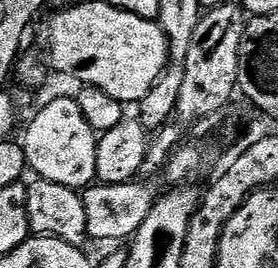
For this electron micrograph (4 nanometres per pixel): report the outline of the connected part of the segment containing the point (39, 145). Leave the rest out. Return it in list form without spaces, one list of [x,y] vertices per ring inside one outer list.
[[[74,97],[55,98],[35,114],[27,126],[27,135],[21,138],[27,165],[40,178],[65,184],[70,190],[86,190],[96,181],[97,131],[81,116],[81,108]]]

